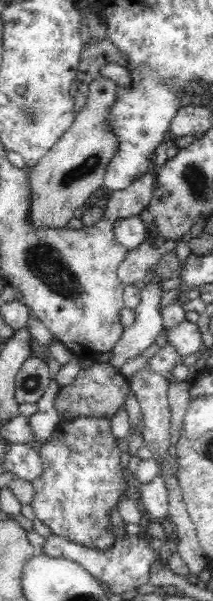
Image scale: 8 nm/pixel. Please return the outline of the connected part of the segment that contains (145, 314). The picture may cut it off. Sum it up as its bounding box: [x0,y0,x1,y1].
[109,275,163,371]

